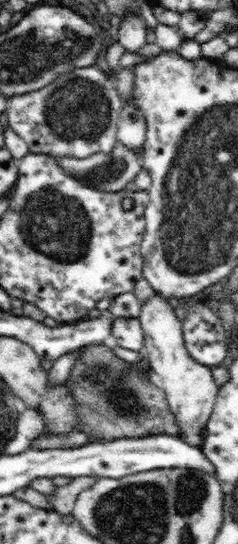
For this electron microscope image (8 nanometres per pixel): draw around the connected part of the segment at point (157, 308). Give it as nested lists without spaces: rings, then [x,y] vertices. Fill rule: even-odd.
[[[154,295],[142,305],[139,316],[145,333],[145,358],[151,366],[152,380],[165,393],[167,406],[179,425],[179,438],[192,447],[202,449],[202,429],[213,413],[219,386],[212,378],[211,368],[196,363],[186,350],[182,324],[168,299]]]

